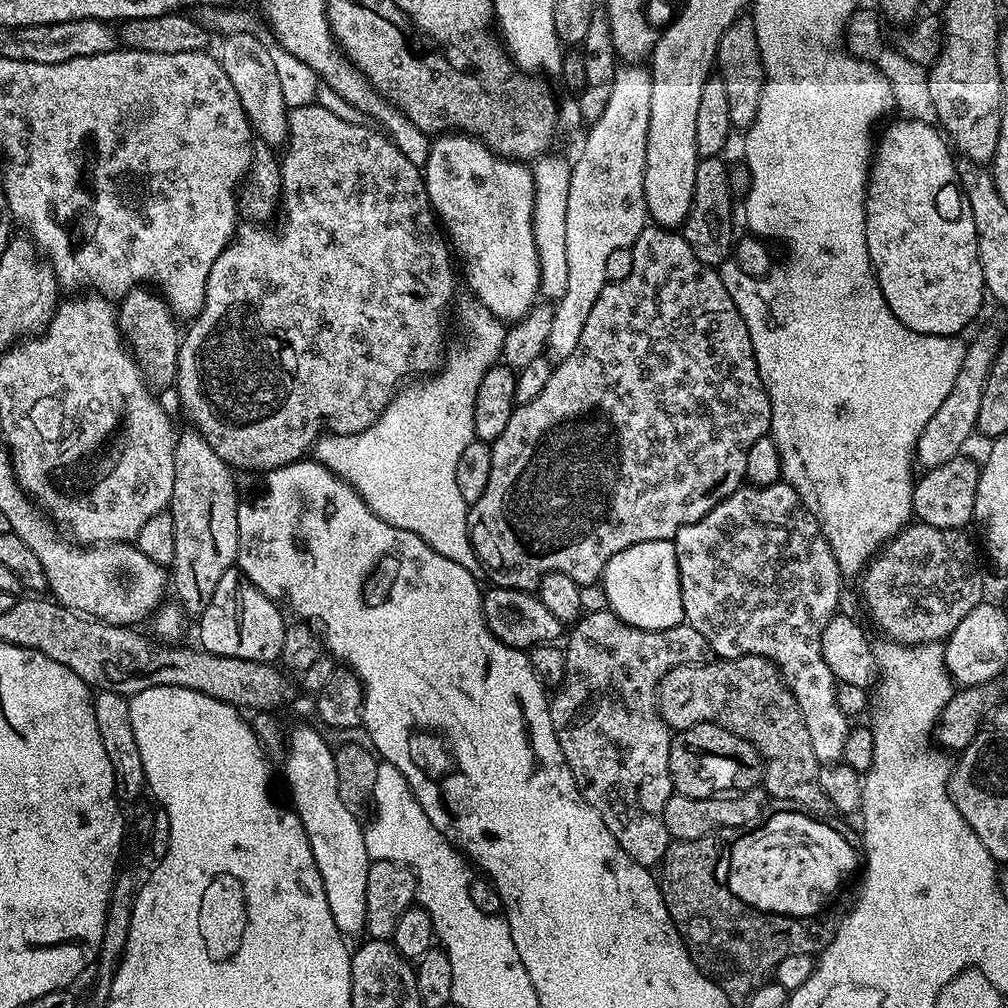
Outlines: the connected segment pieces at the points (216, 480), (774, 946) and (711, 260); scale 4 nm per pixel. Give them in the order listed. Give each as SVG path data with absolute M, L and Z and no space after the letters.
M186 428L176 437L174 452L174 487L168 511L174 518L174 562L170 566L170 580L178 596L177 603L188 615L199 616L213 598L214 589L226 570L235 567L238 552L237 510L240 494L236 492L233 471L225 461L214 453L199 431Z
M719 828L716 832L706 834L702 838L694 838L693 840L678 840L668 845L668 852L664 855L662 861L662 869L664 873L659 873L658 883L660 885L660 893L662 898L666 902L666 910L670 910L670 918L674 922L674 926L680 931L680 937L684 940L684 944L688 947L688 952L692 955L692 961L698 965L707 976L713 980L713 982L719 986L733 1002L747 1001L749 996L754 994L754 990L758 990L762 985L769 983L773 979L776 967L782 962L784 958L789 957L792 954L808 954L808 951L804 948L796 948L796 946L790 946L788 942L784 942L780 938L780 918L778 914L772 910L772 908L762 908L762 906L756 906L752 902L748 902L746 898L742 898L736 888L738 888L738 880L734 880L738 874L738 866L734 866L734 860L736 860L736 852L738 852L738 844L748 838L748 836L740 836L737 828Z
M720 156L697 159L694 170L694 194L690 202L688 217L682 225L684 241L694 250L694 258L703 264L719 266L733 255L732 201L734 195L729 176L729 165L723 164Z

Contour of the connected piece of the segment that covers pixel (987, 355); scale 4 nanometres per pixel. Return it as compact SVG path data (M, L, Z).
M988 328L977 340L968 340L964 350L964 361L958 370L958 378L954 378L954 386L950 394L946 394L946 402L934 410L930 422L922 430L916 443L914 460L921 469L927 470L942 466L950 458L961 455L965 451L964 443L976 432L976 419L978 406L982 406L982 390L986 386L986 378L996 361L996 352L1000 349L1001 337L996 337L996 332Z

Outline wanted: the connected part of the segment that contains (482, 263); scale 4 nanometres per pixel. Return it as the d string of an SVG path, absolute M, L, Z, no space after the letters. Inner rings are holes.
M440 134L431 141L428 164L422 171L432 210L446 229L459 263L464 263L462 276L472 287L471 295L499 320L523 319L541 295L540 259L532 225L532 168L496 155L474 136Z

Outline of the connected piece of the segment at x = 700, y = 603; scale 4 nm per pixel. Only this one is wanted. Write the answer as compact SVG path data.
M786 483L771 484L770 486L741 486L734 494L730 494L714 510L710 510L696 524L682 526L674 537L676 545L676 557L678 558L678 574L682 586L682 610L686 623L694 626L702 638L712 648L713 653L721 660L733 660L743 656L761 656L766 658L779 670L780 676L786 682L786 686L794 694L798 710L802 710L802 718L806 722L806 730L810 730L810 746L814 746L814 754L821 765L835 764L843 761L844 747L846 746L846 734L850 727L850 716L839 709L836 701L838 681L836 675L826 666L826 658L822 658L822 630L826 630L826 622L830 622L832 616L837 615L840 604L840 580L842 573L818 522L810 514L810 510L798 498L798 494Z

